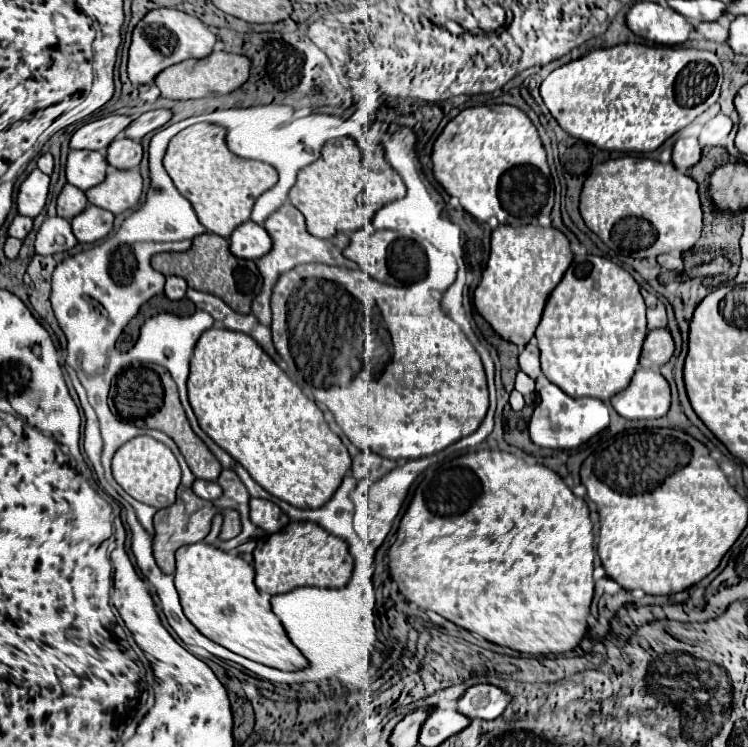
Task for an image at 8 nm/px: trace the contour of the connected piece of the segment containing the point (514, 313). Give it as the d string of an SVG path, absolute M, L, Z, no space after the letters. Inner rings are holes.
M501 225L491 233L490 254L473 303L495 333L523 349L541 321L547 297L573 261L569 241L555 227Z

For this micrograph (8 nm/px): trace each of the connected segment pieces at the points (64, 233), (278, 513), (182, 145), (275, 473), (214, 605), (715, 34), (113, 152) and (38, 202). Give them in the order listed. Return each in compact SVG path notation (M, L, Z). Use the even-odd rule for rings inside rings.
M55 215L45 219L41 225L37 239L35 239L35 251L39 255L51 255L51 253L63 253L77 245L77 239L71 231L71 225L67 219Z
M251 499L251 521L265 533L277 533L289 525L289 517L271 501Z
M197 123L177 133L167 147L163 165L179 193L191 201L201 225L225 239L231 237L235 227L251 217L257 197L271 189L279 179L271 165L241 159L239 155L231 153L225 145L225 129L213 123Z
M217 327L205 331L191 357L187 389L201 429L277 499L319 509L351 469L347 447L329 429L321 409L259 349L253 337Z
M203 541L177 549L175 587L181 597L185 617L205 637L267 667L281 671L305 669L309 661L287 637L287 631L275 617L269 599L257 591L253 579L253 567L247 565L239 555L221 551Z
M711 21L711 23L699 23L695 25L695 31L699 35L703 35L705 39L709 41L717 41L717 43L723 43L727 39L727 27L723 23L717 23L717 21Z
M129 137L115 139L107 149L107 161L117 169L135 169L139 167L141 157L143 157L141 143Z
M33 169L31 175L21 183L17 195L19 213L27 217L37 217L47 203L47 191L49 191L49 175L45 175L41 169Z

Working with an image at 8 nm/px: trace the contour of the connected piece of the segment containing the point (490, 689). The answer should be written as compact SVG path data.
M473 685L459 699L455 709L473 719L495 719L509 703L509 695L493 685Z

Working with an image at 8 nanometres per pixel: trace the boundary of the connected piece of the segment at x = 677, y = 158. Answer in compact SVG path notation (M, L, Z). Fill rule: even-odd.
M679 137L675 147L673 147L673 165L679 171L687 171L689 167L693 167L701 157L701 147L699 141L695 137Z

